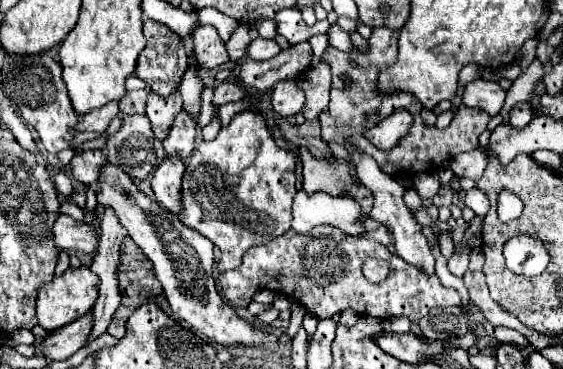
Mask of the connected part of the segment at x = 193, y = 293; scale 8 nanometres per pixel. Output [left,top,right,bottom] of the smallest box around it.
[97,164,281,352]

